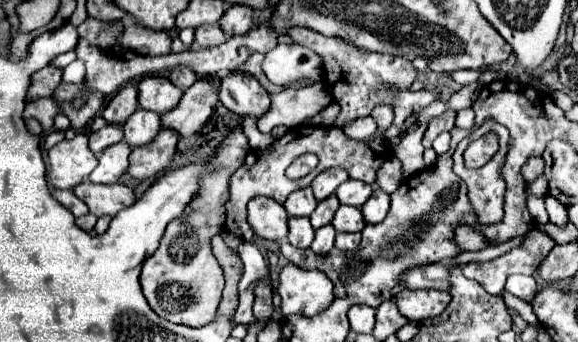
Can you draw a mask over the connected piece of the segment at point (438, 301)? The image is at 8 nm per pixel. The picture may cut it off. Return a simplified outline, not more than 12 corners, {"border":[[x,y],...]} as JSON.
{"border":[[400,291],[400,313],[416,323],[440,315],[450,293]]}

